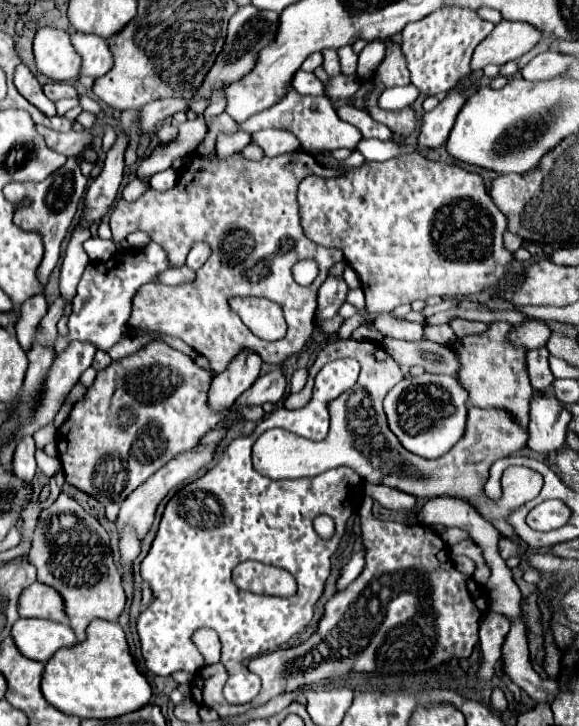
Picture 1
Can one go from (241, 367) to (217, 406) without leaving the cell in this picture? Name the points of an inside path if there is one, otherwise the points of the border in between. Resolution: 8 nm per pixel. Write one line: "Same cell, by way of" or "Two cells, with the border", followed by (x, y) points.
Same cell, by way of (228, 390)

